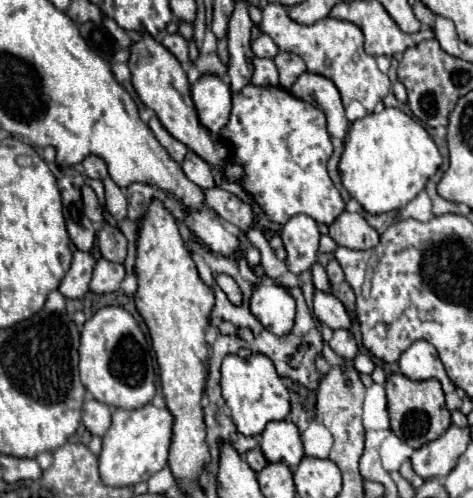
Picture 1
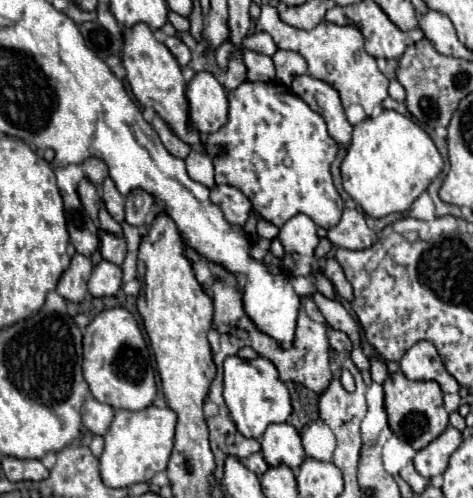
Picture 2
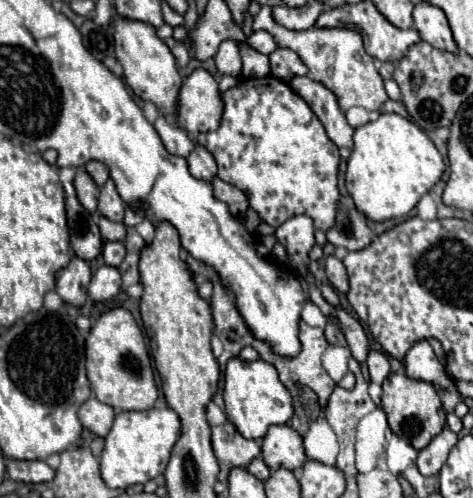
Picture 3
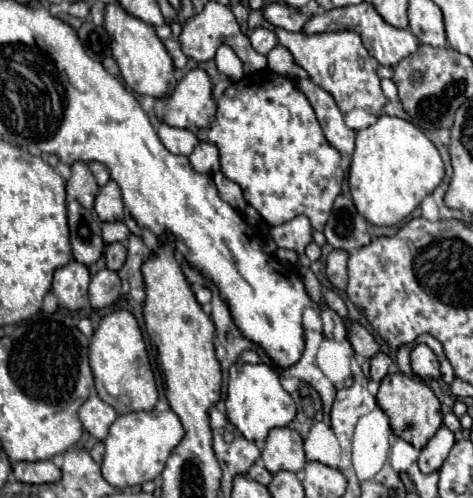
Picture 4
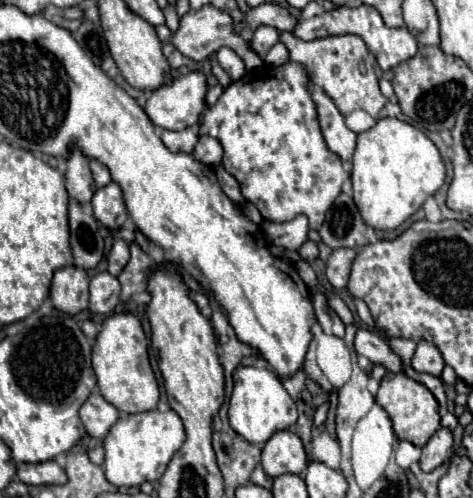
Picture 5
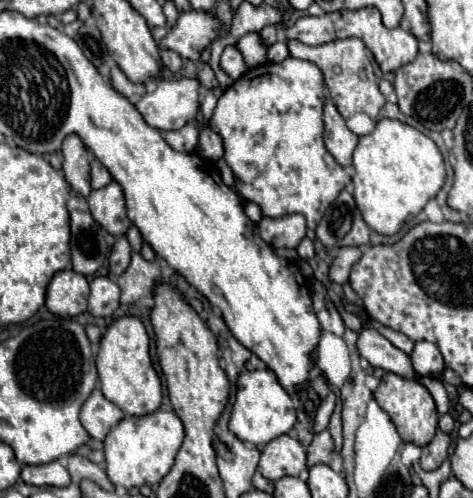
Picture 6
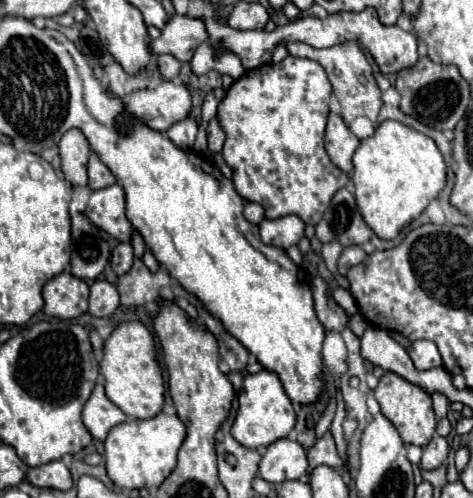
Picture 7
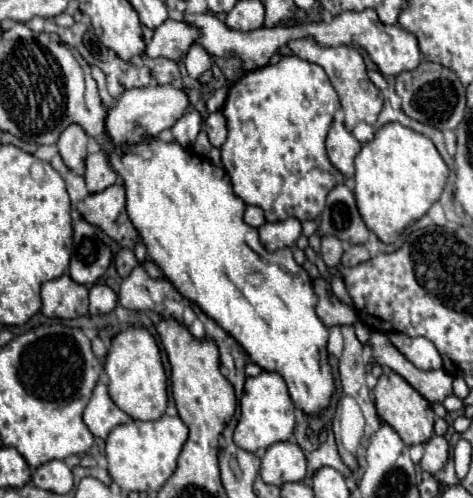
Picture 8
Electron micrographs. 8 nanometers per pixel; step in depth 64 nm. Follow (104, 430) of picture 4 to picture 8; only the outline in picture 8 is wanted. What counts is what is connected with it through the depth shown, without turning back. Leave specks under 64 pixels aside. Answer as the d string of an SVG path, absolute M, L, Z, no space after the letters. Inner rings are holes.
M106 374L100 378L100 382L96 384L92 398L84 410L84 424L88 426L88 430L98 436L98 438L106 438L110 434L112 428L130 422L130 416L126 412L122 412L110 398L108 394L108 378Z

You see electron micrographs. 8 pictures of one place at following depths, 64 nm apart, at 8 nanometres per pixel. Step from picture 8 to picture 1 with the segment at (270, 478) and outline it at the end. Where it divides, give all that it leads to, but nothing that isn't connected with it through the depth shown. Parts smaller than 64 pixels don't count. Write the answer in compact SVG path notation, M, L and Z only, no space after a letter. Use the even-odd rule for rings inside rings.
M290 420L270 422L262 432L260 450L268 462L282 462L292 470L304 458L300 432Z

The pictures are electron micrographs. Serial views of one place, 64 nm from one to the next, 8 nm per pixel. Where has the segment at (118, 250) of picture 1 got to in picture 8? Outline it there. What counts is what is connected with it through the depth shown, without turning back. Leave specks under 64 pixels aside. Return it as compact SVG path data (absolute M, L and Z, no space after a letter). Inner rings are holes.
M120 250L120 252L116 254L114 266L116 266L116 270L118 270L118 274L120 274L122 278L126 278L136 264L138 264L138 260L136 260L136 256L134 256L132 250Z

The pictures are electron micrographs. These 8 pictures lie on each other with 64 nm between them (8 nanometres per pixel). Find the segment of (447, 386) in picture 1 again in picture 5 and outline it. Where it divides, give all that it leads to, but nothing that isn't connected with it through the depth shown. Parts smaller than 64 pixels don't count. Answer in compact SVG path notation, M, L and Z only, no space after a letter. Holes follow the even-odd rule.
M420 340L418 348L414 352L414 358L412 358L412 368L416 372L426 372L426 374L432 374L432 376L440 376L442 368L444 368L444 358L432 342Z

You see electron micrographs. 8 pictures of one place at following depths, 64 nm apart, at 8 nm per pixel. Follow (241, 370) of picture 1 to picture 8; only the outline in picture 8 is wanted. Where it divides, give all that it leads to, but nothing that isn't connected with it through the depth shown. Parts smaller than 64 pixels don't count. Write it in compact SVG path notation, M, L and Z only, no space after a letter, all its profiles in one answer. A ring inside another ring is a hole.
M260 372L254 378L246 378L244 396L240 400L240 420L234 432L234 442L248 450L256 452L258 448L268 448L276 442L290 440L294 432L294 404L290 400L286 382L280 374L274 372Z

